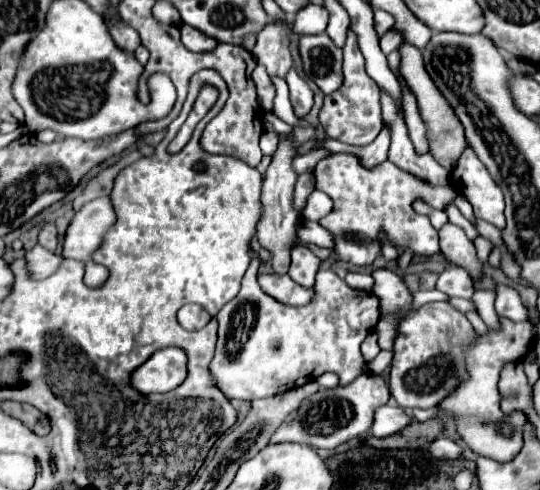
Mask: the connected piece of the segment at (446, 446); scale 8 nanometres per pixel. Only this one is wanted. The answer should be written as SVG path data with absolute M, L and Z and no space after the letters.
M445 436L437 438L435 442L431 442L431 444L427 446L427 450L429 450L435 458L443 458L443 460L463 458L463 448L461 448L457 442L453 442L451 438L445 438Z

